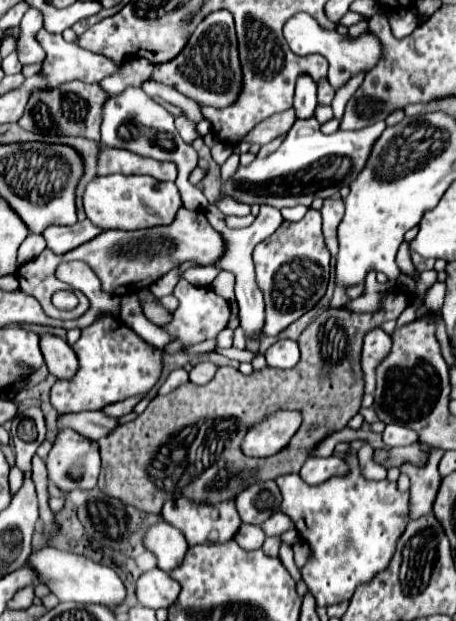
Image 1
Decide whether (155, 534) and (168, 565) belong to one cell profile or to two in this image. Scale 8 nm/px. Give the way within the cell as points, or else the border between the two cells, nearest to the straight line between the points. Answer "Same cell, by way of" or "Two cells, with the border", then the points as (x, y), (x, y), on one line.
Same cell, by way of (166, 548)

